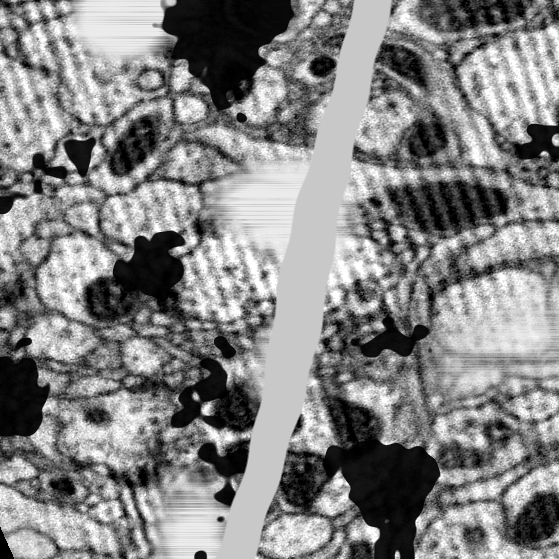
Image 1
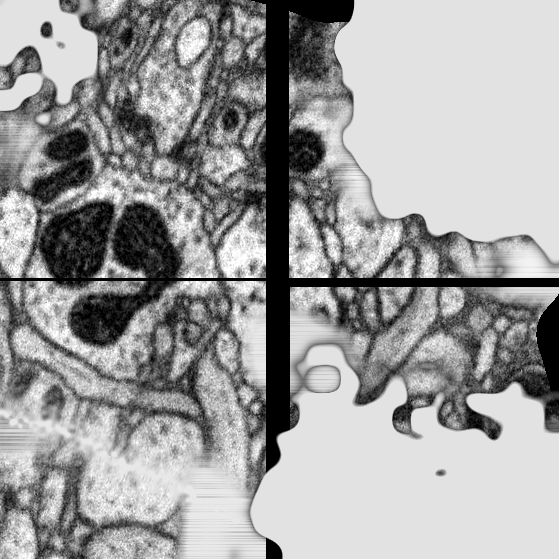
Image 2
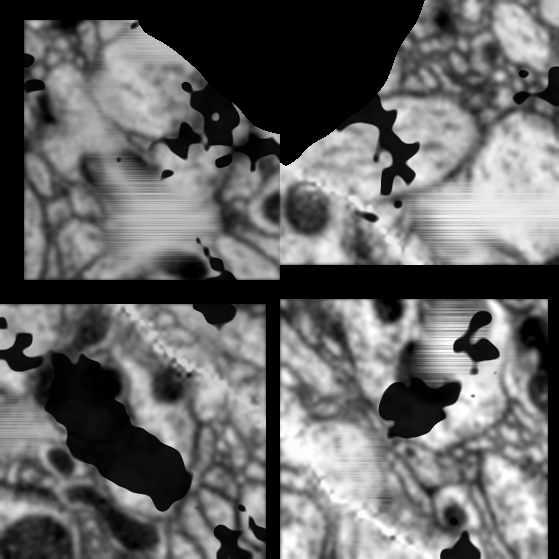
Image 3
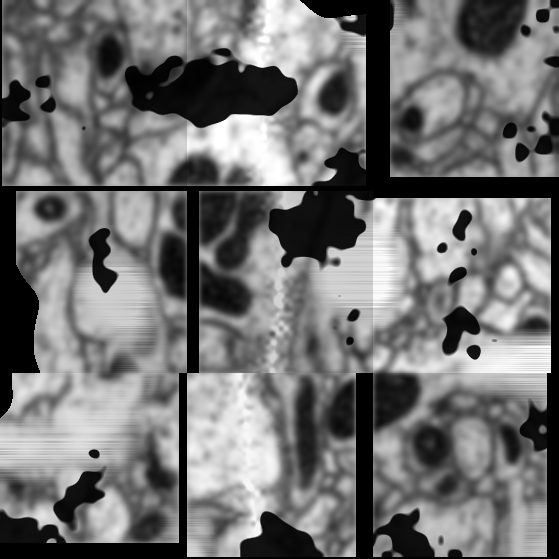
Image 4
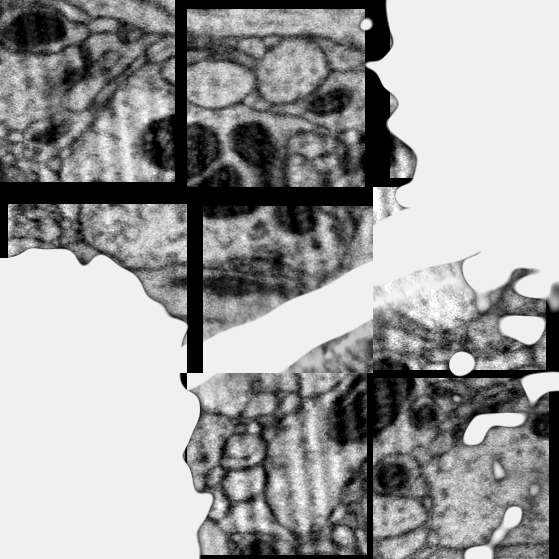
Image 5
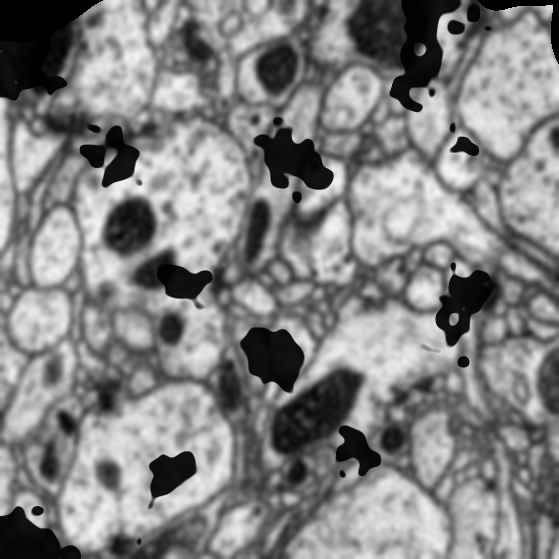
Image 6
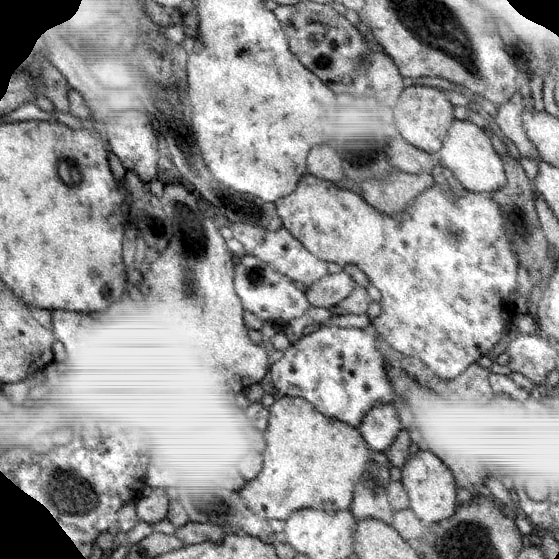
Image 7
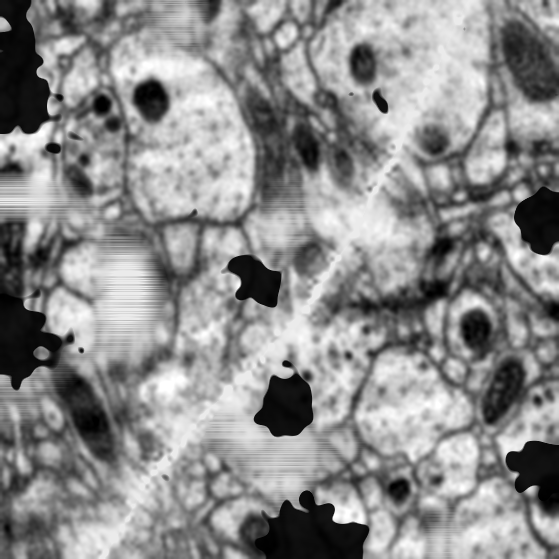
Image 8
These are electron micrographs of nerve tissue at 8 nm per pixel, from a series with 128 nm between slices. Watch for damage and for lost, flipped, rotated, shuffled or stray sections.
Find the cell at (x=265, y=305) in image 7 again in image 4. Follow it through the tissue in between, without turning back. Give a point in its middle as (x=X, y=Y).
(x=375, y=359)

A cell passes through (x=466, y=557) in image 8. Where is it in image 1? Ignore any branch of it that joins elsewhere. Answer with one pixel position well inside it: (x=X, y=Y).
(x=12, y=113)

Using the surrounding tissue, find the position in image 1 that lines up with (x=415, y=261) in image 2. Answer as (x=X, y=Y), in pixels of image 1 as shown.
(x=168, y=157)

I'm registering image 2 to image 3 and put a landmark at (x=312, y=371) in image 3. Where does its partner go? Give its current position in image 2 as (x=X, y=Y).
(x=212, y=326)

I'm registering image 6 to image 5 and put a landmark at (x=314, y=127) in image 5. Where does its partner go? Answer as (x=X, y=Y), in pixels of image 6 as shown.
(x=79, y=355)

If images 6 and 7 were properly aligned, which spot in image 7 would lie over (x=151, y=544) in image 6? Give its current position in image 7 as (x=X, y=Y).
(x=183, y=58)

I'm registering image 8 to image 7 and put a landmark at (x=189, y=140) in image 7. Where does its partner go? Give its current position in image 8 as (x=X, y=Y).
(x=255, y=114)

